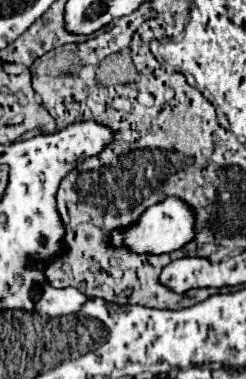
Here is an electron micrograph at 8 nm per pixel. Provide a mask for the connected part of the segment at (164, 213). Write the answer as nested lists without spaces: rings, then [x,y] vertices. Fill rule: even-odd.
[[[169,197],[169,199],[149,207],[143,213],[143,217],[127,231],[115,231],[113,245],[127,245],[135,253],[153,253],[153,255],[171,253],[175,249],[181,249],[185,243],[189,243],[193,239],[193,223],[195,223],[193,209],[189,205],[185,205],[183,201]]]

